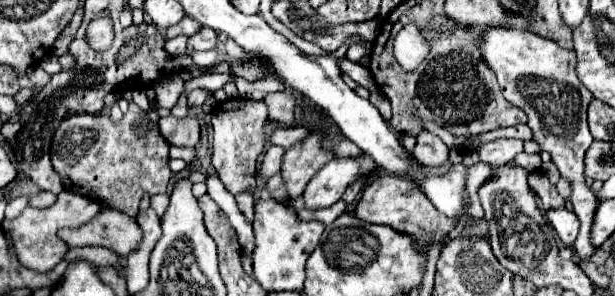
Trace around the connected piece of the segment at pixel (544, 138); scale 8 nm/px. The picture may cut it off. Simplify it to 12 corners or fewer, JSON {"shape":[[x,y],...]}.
{"shape":[[485,32],[503,96],[527,112],[541,150],[569,180],[589,240],[599,204],[583,176],[593,96],[575,52],[531,32]]}

